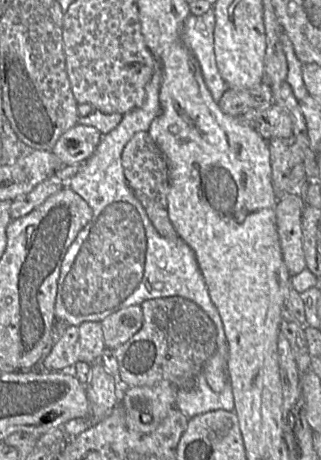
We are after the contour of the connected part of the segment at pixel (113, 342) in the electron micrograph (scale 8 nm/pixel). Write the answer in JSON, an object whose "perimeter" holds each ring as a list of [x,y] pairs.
{"perimeter":[[[131,305],[122,308],[100,322],[105,346],[113,350],[127,342],[140,330],[143,324],[142,307],[141,305]]]}

